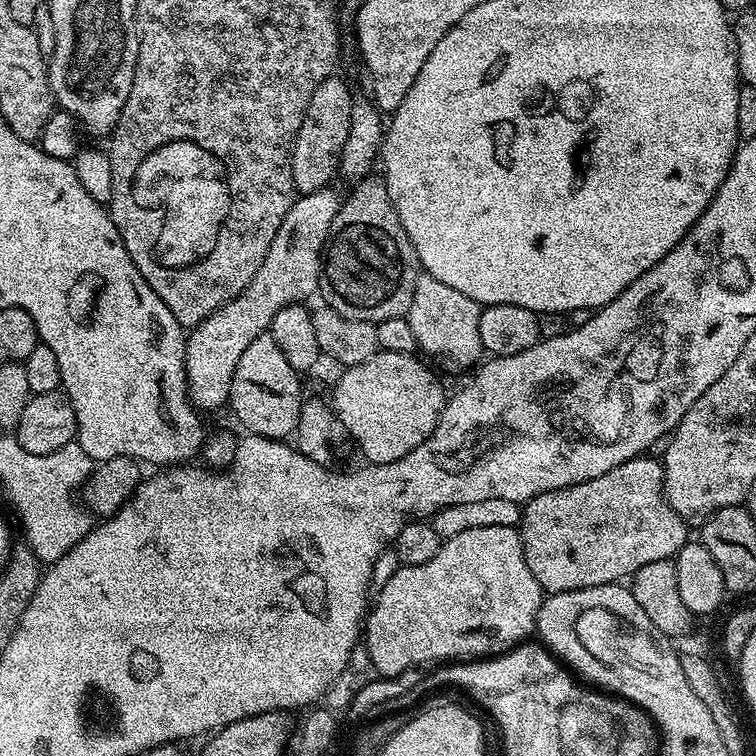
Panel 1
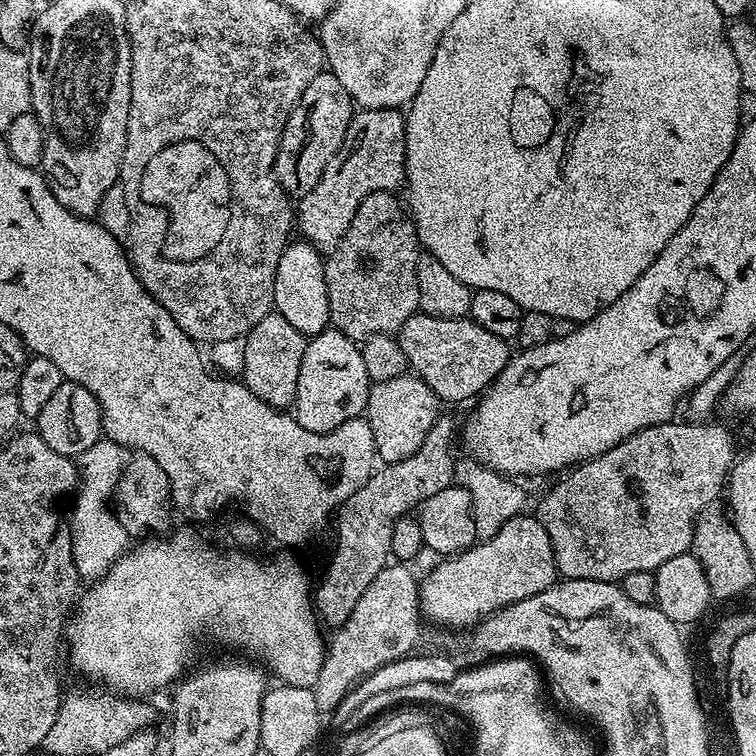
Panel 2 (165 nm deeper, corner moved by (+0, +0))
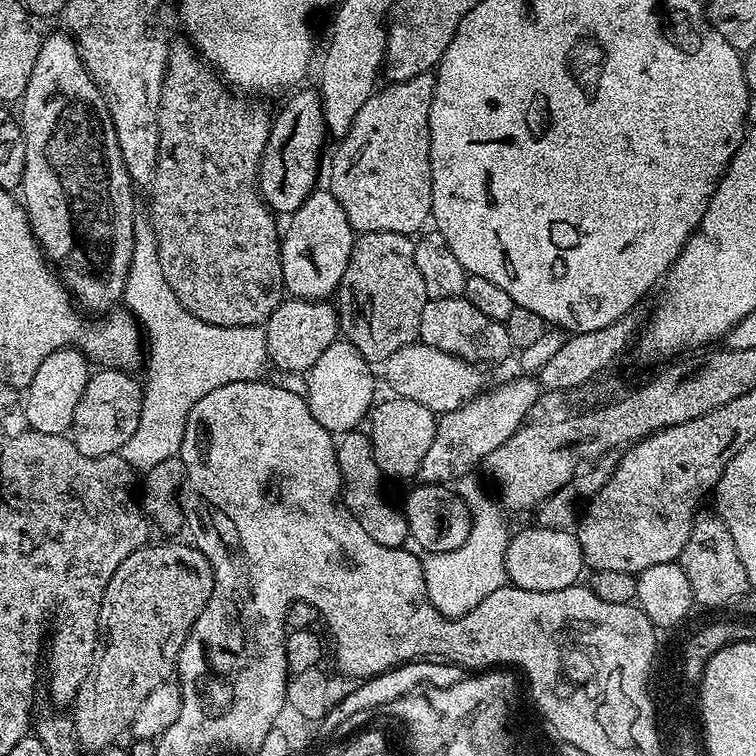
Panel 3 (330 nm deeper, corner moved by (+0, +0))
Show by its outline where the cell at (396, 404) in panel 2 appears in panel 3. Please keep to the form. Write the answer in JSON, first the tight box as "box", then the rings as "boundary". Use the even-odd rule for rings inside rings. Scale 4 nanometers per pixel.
{"box":[370,396,438,477],"boundary":[[[401,396],[391,399],[380,400],[370,412],[370,439],[374,458],[385,477],[414,476],[420,471],[422,458],[426,458],[426,450],[430,450],[430,442],[434,442],[438,416],[422,402],[414,402]]]}

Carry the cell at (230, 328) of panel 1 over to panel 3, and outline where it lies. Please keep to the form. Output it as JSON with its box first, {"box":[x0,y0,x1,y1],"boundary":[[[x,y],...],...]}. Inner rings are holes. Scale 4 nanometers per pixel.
{"box":[330,72,436,236],"boundary":[[[432,72],[418,74],[406,82],[389,83],[366,98],[358,118],[347,136],[339,141],[340,149],[332,160],[330,191],[346,210],[353,233],[393,232],[403,236],[419,233],[432,215],[432,175],[430,174],[430,102],[436,78]]]}

